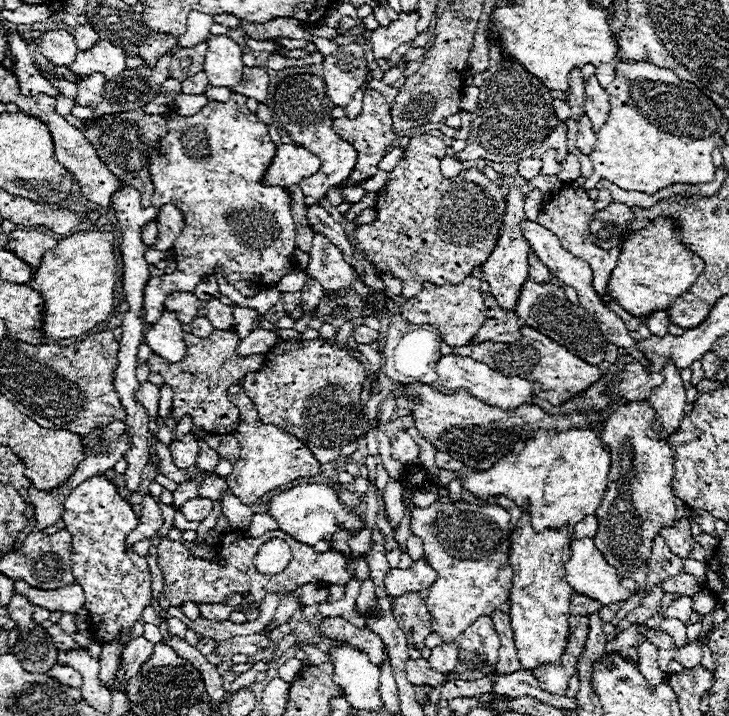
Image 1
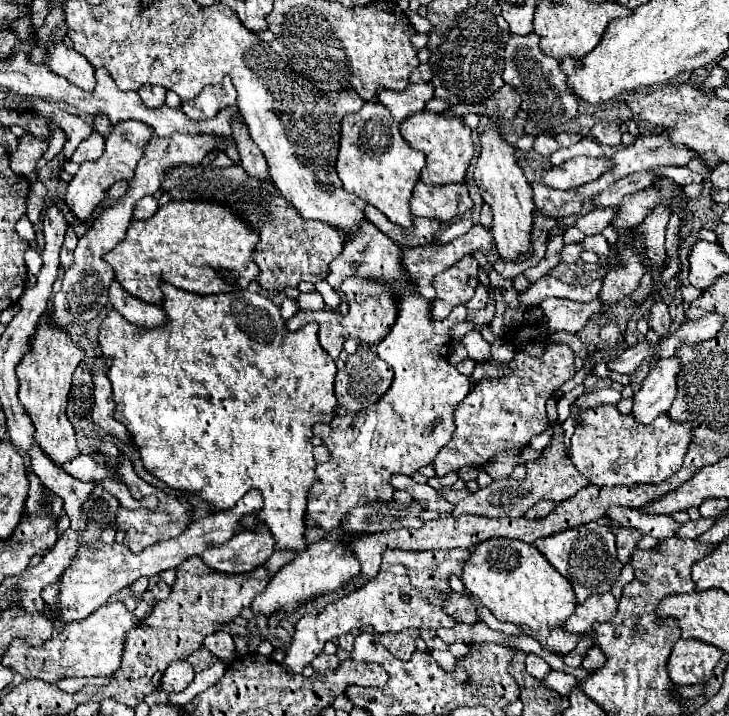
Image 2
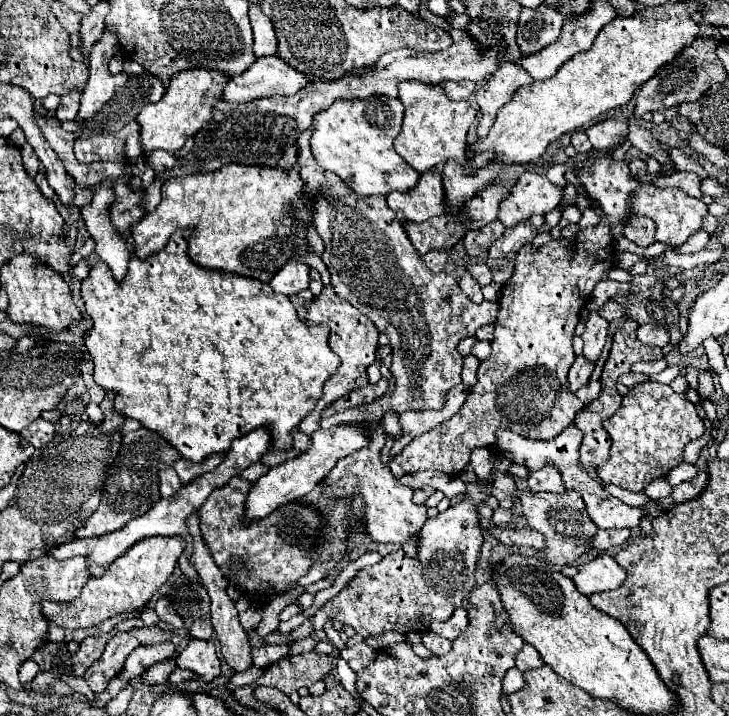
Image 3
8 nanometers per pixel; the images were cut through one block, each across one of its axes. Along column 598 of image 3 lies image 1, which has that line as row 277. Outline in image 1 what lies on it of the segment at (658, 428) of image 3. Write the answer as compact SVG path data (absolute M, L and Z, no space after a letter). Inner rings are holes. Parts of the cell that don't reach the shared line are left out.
M472 274L466 276L464 282L454 286L434 286L430 282L424 282L422 290L414 298L406 300L406 304L402 304L400 314L414 324L432 324L434 328L440 330L442 338L452 348L466 346L472 340L472 336L480 330L482 322L486 320L486 308L484 308L480 284L482 280Z

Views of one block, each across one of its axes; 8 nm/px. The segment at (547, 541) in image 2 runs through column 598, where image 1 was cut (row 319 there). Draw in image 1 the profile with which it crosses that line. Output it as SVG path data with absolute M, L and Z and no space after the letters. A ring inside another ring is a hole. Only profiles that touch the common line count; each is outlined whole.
M528 278L520 292L516 314L518 318L524 320L524 324L534 326L536 330L542 330L542 334L546 334L548 338L554 338L554 342L558 342L560 346L566 346L572 354L578 354L578 358L584 358L584 362L590 362L596 366L604 362L604 348L608 344L604 334L598 330L594 318L590 318L590 314L586 314L582 306L574 306L568 302L568 298L564 296L564 288L558 288L554 284L536 284L536 282L530 282Z

